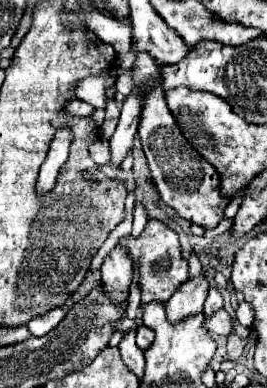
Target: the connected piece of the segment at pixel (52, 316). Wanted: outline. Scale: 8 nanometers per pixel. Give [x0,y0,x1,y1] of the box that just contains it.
[28,308,66,336]

